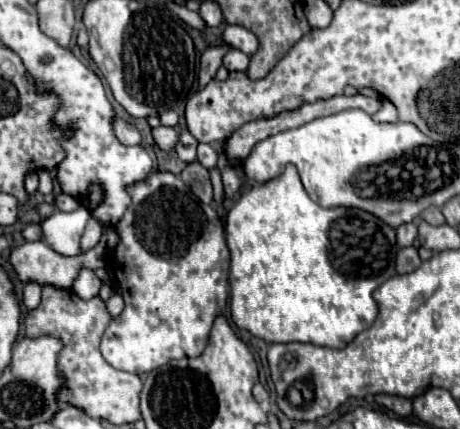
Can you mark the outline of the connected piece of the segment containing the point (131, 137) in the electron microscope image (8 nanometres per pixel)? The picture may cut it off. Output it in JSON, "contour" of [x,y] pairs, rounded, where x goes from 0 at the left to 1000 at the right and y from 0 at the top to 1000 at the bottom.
{"contour":[[[250,277],[246,282],[246,305],[250,305],[250,319],[267,338],[302,338],[302,329],[307,329],[307,315],[298,310],[298,301],[285,287],[276,287],[276,282]]]}

